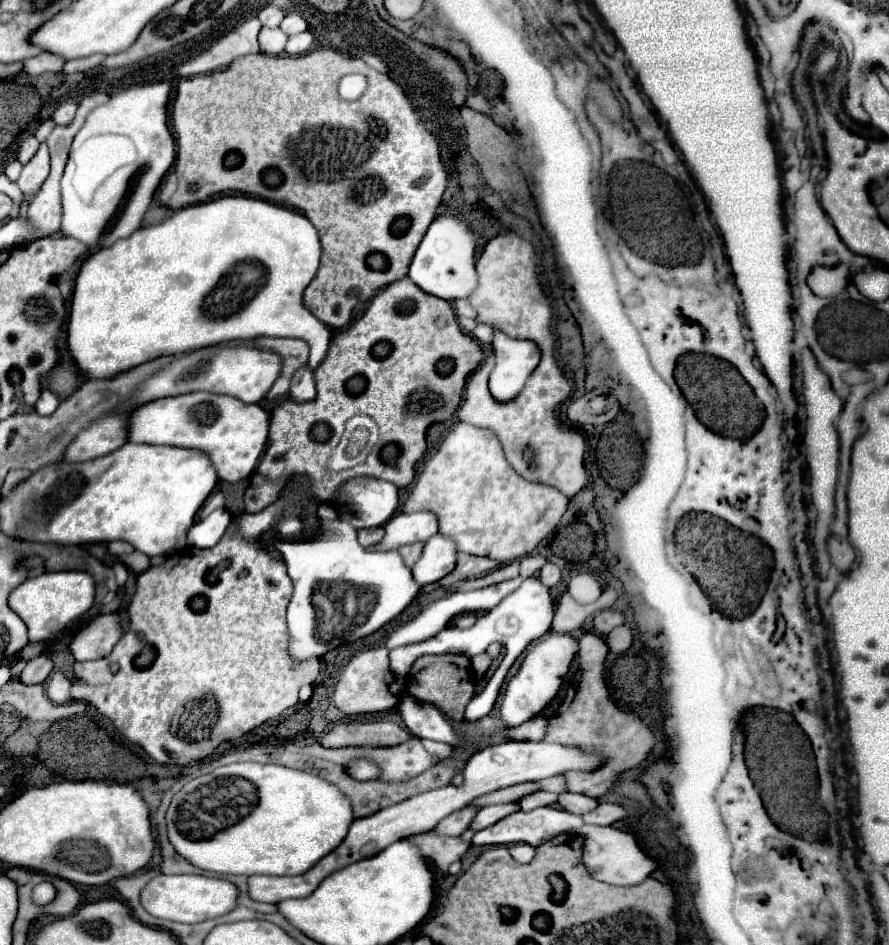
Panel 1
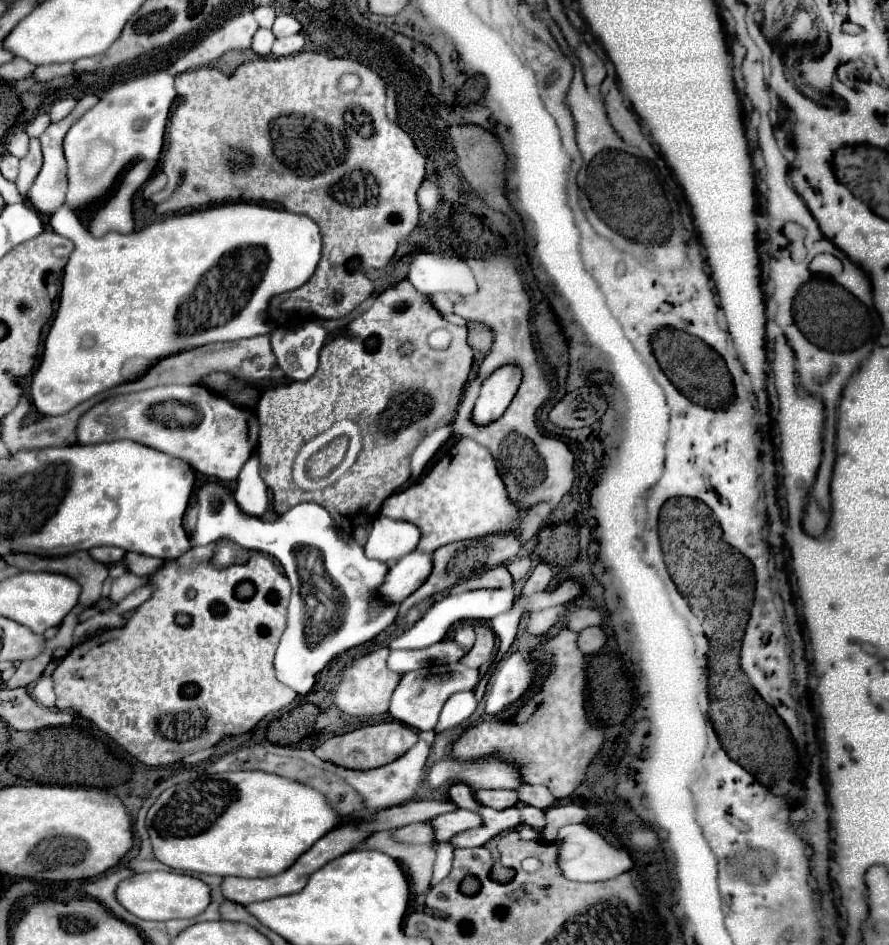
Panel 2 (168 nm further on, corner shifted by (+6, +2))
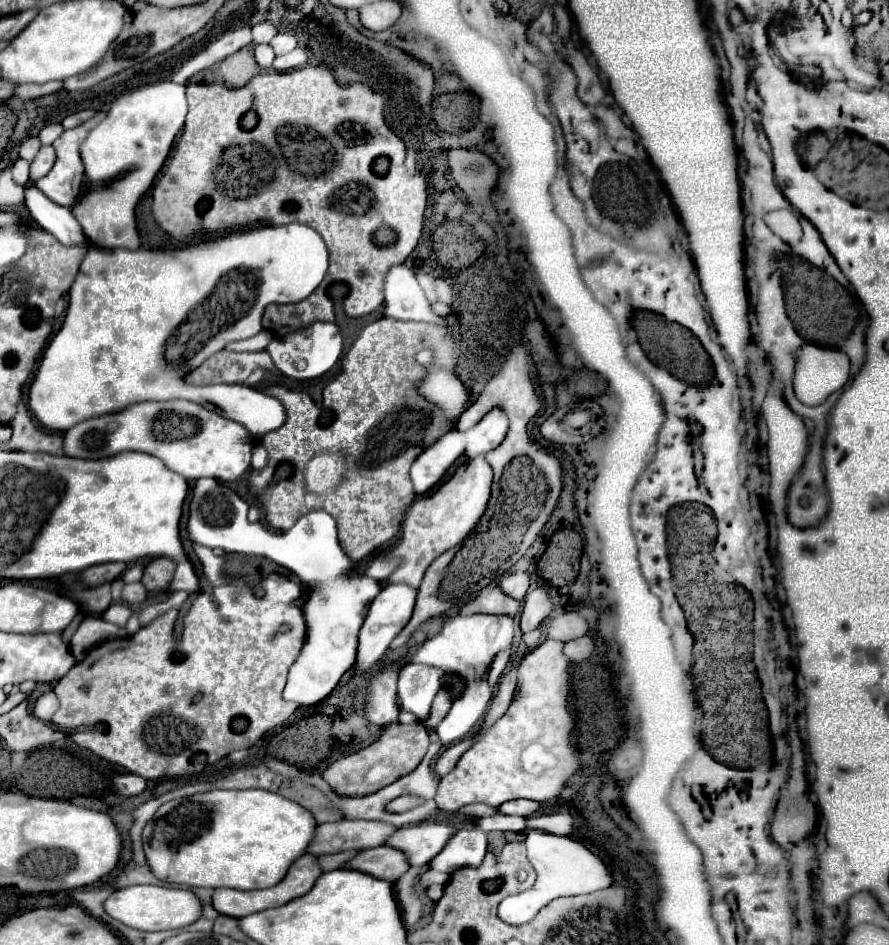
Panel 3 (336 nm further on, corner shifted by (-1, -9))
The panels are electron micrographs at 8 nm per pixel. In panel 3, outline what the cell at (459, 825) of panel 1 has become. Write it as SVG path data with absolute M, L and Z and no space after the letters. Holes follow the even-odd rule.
M380 846L360 852L350 864L346 864L346 868L356 868L366 874L374 874L376 878L396 882L400 874L408 870L408 862L400 850L390 846Z

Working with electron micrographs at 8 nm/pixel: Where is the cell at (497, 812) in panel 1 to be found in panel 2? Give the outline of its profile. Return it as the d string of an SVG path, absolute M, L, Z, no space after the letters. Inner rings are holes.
M457 809L445 815L437 815L431 821L427 821L435 833L435 843L443 843L449 841L453 835L465 831L465 829L473 829L481 825L479 815L475 815L473 811L465 811L465 809Z

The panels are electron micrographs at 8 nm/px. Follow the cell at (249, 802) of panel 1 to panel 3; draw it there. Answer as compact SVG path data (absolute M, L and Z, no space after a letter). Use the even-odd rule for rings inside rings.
M210 790L210 792L202 792L202 794L194 794L188 798L176 798L170 800L166 804L160 806L160 810L154 814L154 818L146 824L144 834L142 834L142 842L144 842L144 852L146 852L146 860L152 868L152 874L158 880L164 880L168 884L184 884L184 886L204 886L204 882L254 882L252 886L230 886L236 890L258 890L258 888L270 888L276 886L284 876L286 870L290 868L290 862L294 862L294 858L300 858L306 852L306 846L310 846L310 838L314 838L314 830L316 830L318 822L314 822L314 816L298 806L298 802L290 802L288 798L282 798L280 794L274 794L270 790Z

